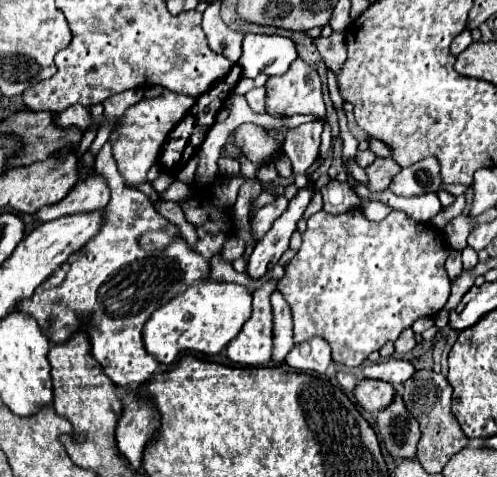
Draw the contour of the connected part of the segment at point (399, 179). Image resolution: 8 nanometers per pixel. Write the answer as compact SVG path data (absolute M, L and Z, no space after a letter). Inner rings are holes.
M422 158L416 164L402 168L402 172L392 180L390 190L398 196L420 196L438 192L440 186L440 162L436 158Z

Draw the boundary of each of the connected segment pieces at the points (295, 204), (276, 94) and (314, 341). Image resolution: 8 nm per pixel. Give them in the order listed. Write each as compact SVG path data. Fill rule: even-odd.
M312 184L304 190L298 190L298 194L290 200L288 210L274 222L274 226L264 234L264 238L256 242L248 260L248 276L252 280L266 276L266 272L278 264L280 256L288 248L288 240L292 232L296 230L296 222L302 218L306 206L310 204L312 194L314 194Z
M294 60L290 70L278 76L270 76L266 82L266 112L280 118L282 114L312 114L318 120L326 118L326 108L322 100L322 84L318 72L304 60Z
M310 338L308 342L302 342L300 346L294 346L290 354L286 356L286 364L296 370L314 370L314 372L326 372L328 364L332 362L328 344L324 338Z

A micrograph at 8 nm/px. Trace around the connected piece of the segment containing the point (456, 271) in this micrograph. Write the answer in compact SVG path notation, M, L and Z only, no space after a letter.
M450 248L448 262L446 262L446 272L448 272L448 276L450 276L450 282L454 282L454 280L460 276L460 272L462 272L460 252L456 252L456 250L452 250L452 248Z

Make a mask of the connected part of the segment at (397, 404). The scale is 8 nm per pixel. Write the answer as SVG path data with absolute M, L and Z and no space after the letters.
M396 396L394 402L384 412L378 412L376 426L392 458L410 460L416 456L420 428L418 422L408 414L400 396Z

